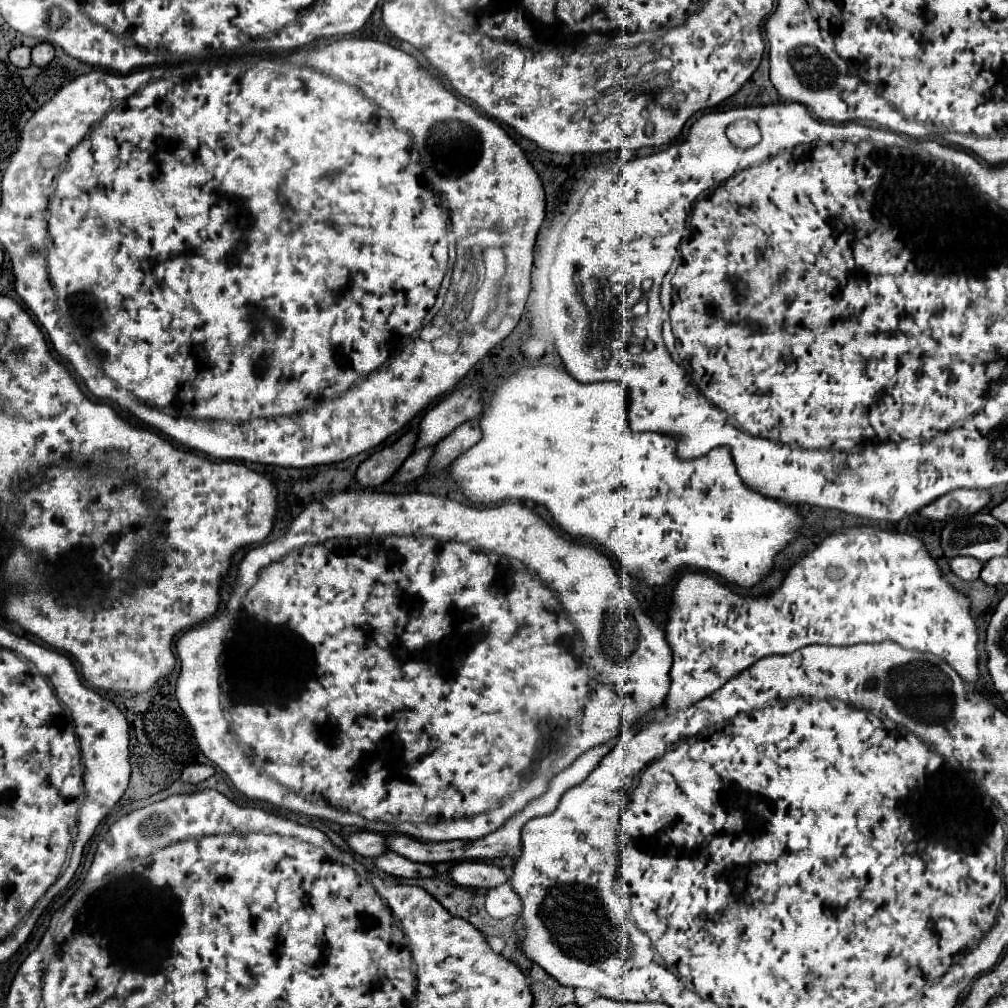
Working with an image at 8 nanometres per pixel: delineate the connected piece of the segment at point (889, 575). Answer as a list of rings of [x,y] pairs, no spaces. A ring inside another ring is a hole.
[[[849,527],[849,529],[841,529],[835,531],[833,535],[829,535],[820,545],[810,553],[801,557],[791,569],[789,575],[785,575],[783,583],[773,591],[773,595],[757,595],[757,597],[745,597],[735,593],[727,583],[717,581],[715,577],[711,577],[709,573],[703,571],[685,571],[679,581],[673,587],[671,593],[671,605],[667,611],[667,639],[673,647],[673,683],[671,683],[671,691],[667,695],[665,701],[665,711],[667,713],[679,713],[683,709],[687,709],[691,703],[701,701],[705,695],[715,693],[719,687],[723,687],[731,677],[735,677],[737,673],[741,673],[743,669],[747,669],[749,665],[753,665],[755,661],[759,661],[761,657],[767,655],[785,655],[785,653],[793,653],[805,645],[855,645],[855,643],[883,643],[883,641],[893,641],[899,643],[905,649],[915,649],[915,651],[925,651],[925,653],[933,653],[937,657],[941,657],[943,661],[947,661],[965,683],[975,685],[979,681],[979,631],[977,631],[977,623],[971,617],[971,601],[967,595],[959,593],[941,573],[941,567],[937,565],[937,561],[931,557],[931,553],[927,551],[927,545],[909,533],[891,533],[891,531],[883,531],[877,527]]]

